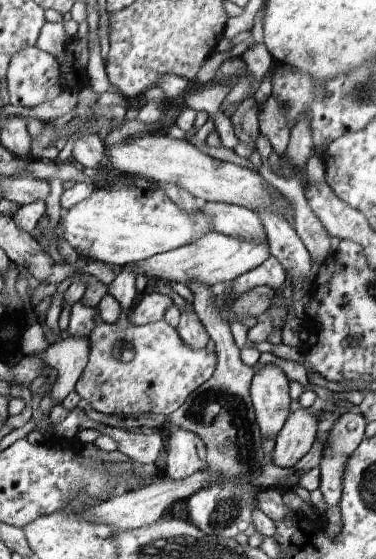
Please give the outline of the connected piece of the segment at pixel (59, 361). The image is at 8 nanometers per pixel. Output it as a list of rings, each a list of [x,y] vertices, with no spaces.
[[[66,335],[62,341],[50,344],[44,353],[37,357],[58,371],[57,379],[49,392],[49,397],[55,405],[75,390],[76,382],[84,371],[89,360],[89,337],[72,337]]]

